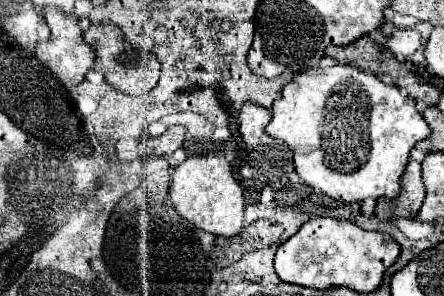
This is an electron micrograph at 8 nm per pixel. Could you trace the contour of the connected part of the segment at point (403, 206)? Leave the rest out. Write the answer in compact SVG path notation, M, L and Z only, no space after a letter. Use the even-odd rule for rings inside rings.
M410 161L402 175L400 195L394 199L388 199L388 197L378 199L376 215L378 215L378 219L394 219L394 217L414 219L422 201L424 201L422 169L420 169L418 161Z

